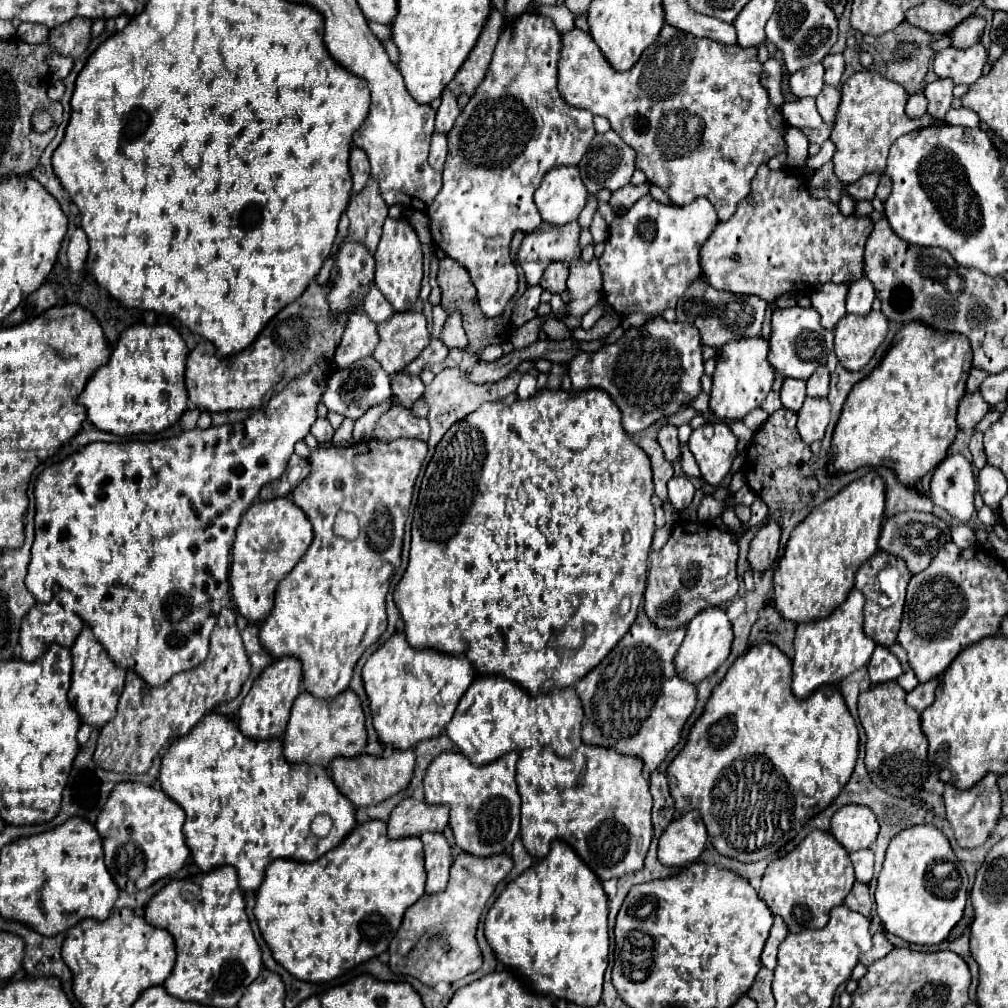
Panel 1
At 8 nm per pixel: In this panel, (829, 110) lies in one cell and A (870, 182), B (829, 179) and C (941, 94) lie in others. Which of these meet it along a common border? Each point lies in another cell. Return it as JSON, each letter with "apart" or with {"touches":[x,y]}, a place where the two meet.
{"A":"apart","B":"apart","C":"apart"}

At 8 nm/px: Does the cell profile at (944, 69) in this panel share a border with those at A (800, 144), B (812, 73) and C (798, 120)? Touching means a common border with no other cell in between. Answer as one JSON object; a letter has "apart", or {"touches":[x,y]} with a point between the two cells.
{"A":"apart","B":"apart","C":"apart"}

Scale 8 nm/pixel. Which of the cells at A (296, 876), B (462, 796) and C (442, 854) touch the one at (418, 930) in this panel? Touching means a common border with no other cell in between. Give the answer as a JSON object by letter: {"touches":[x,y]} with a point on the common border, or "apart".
{"A":{"touches":[401,922]},"B":{"touches":[484,856]},"C":{"touches":[447,883]}}

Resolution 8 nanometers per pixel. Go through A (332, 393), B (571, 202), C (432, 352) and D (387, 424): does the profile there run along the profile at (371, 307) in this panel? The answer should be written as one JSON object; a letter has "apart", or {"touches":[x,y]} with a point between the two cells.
{"A":"apart","B":"apart","C":"apart","D":"apart"}

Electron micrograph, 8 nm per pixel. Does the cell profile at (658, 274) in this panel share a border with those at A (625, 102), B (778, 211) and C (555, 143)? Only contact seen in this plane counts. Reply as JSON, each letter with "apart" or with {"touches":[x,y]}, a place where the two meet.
{"A":{"touches":[707,200]},"B":{"touches":[701,247]},"C":"apart"}

